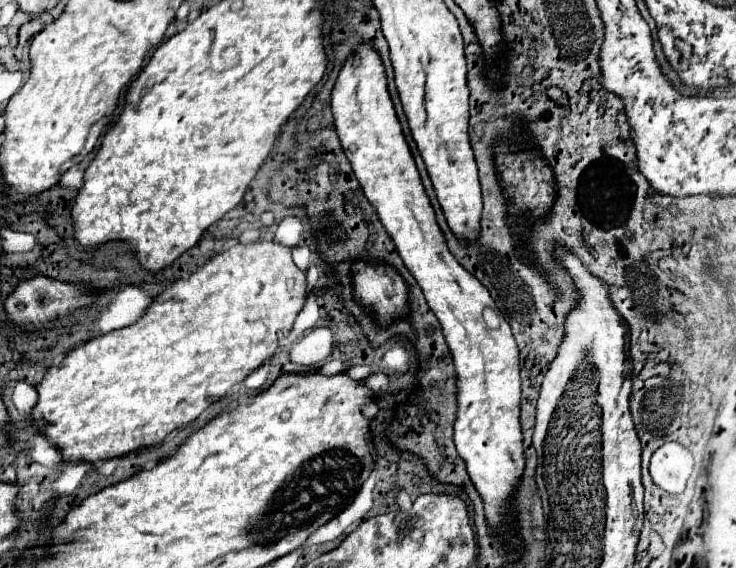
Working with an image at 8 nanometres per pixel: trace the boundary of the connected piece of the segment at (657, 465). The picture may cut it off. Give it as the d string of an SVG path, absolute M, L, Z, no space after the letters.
M668 441L650 459L650 477L652 481L668 493L680 493L686 487L686 481L692 471L692 453L676 443Z

